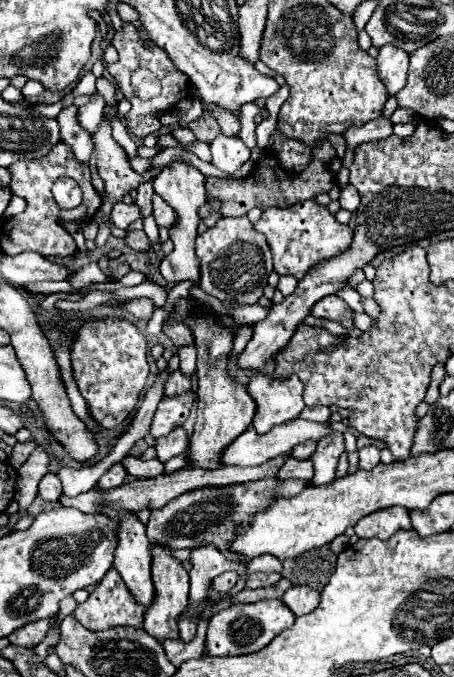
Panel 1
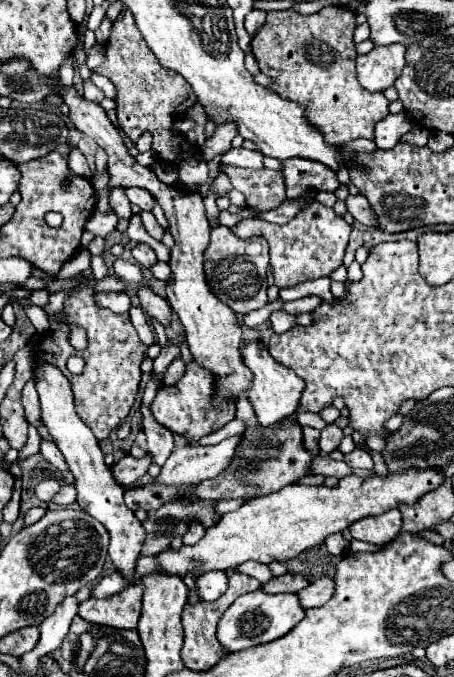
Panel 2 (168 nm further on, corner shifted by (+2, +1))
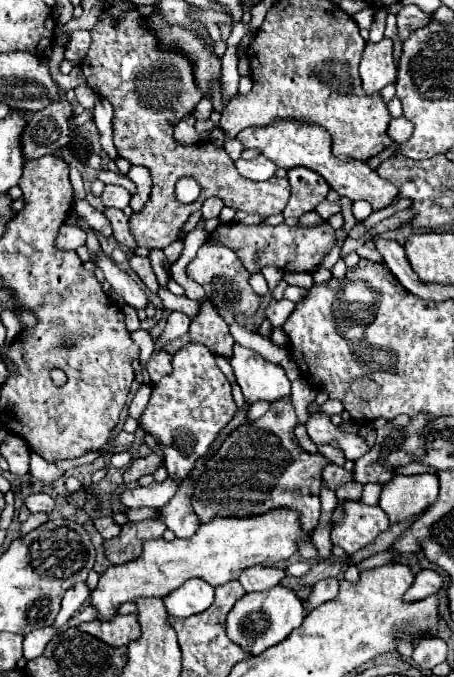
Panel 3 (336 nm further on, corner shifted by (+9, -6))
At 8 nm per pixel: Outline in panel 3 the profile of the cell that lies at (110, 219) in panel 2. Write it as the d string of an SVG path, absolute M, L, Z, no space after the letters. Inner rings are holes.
M64 224L64 228L60 228L60 236L58 236L58 248L66 248L66 250L76 250L78 246L82 246L86 242L86 230L82 230L78 224Z

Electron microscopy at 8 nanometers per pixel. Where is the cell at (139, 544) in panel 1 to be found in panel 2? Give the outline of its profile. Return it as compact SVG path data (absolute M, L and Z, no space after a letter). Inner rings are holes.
M43 363L35 375L35 385L37 393L41 399L41 421L47 425L49 433L55 439L55 445L63 453L73 477L75 477L75 487L77 487L77 503L81 505L83 511L87 511L91 517L95 517L99 523L105 525L109 533L109 557L113 559L113 565L117 567L119 573L125 577L133 575L135 561L139 559L139 551L145 541L145 531L141 527L141 521L133 515L133 511L125 505L123 501L123 487L115 481L113 473L109 467L103 463L103 453L99 449L99 443L93 435L93 431L77 417L75 405L73 405L73 393L69 387L69 381L65 379L63 373L51 363Z

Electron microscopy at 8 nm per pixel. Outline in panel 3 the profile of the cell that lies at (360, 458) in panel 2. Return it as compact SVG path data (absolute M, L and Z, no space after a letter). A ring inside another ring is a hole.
M328 464L328 466L324 468L324 472L322 472L322 480L326 482L326 486L328 486L330 490L336 490L342 482L352 480L352 472L346 470L346 468L342 468L342 466Z

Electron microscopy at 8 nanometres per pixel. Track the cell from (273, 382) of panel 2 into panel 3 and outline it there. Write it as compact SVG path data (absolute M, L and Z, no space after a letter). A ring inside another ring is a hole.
M234 344L230 366L234 368L236 380L248 404L254 402L272 404L280 398L292 396L290 380L286 378L284 368L264 360L250 348Z

